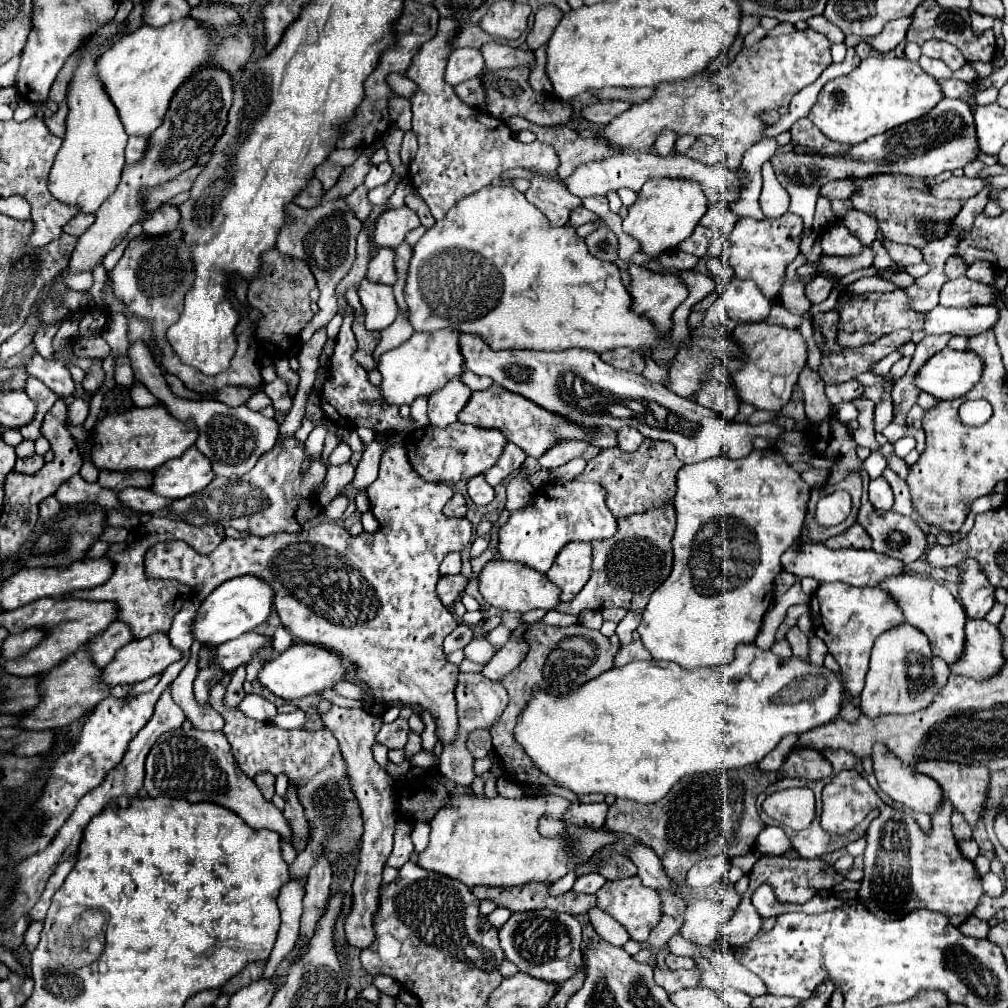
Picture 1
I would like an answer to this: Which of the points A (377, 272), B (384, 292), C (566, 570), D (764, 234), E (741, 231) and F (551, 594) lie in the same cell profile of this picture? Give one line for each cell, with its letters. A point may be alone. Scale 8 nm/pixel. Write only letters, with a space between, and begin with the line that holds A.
A
B
C
D E
F

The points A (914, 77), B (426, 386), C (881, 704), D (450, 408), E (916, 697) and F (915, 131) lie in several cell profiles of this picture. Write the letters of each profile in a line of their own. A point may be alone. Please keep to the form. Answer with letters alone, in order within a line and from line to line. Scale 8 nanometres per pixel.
A
B
C E
D
F

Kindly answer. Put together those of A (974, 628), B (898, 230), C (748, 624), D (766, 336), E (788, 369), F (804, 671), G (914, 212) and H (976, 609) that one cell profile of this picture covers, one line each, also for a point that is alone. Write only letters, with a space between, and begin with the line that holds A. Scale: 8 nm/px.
A
B G
C
D E
F
H

